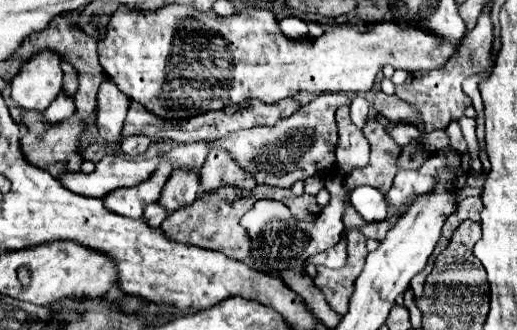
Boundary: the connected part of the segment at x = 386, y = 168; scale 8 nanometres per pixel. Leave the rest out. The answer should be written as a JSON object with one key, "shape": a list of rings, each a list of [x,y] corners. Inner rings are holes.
{"shape":[[[373,117],[367,121],[363,135],[367,137],[367,141],[371,145],[371,161],[365,169],[353,171],[345,179],[345,185],[349,191],[353,191],[359,185],[369,185],[369,187],[379,189],[383,195],[387,195],[387,191],[393,185],[393,177],[397,173],[395,159],[399,157],[401,147]]]}

